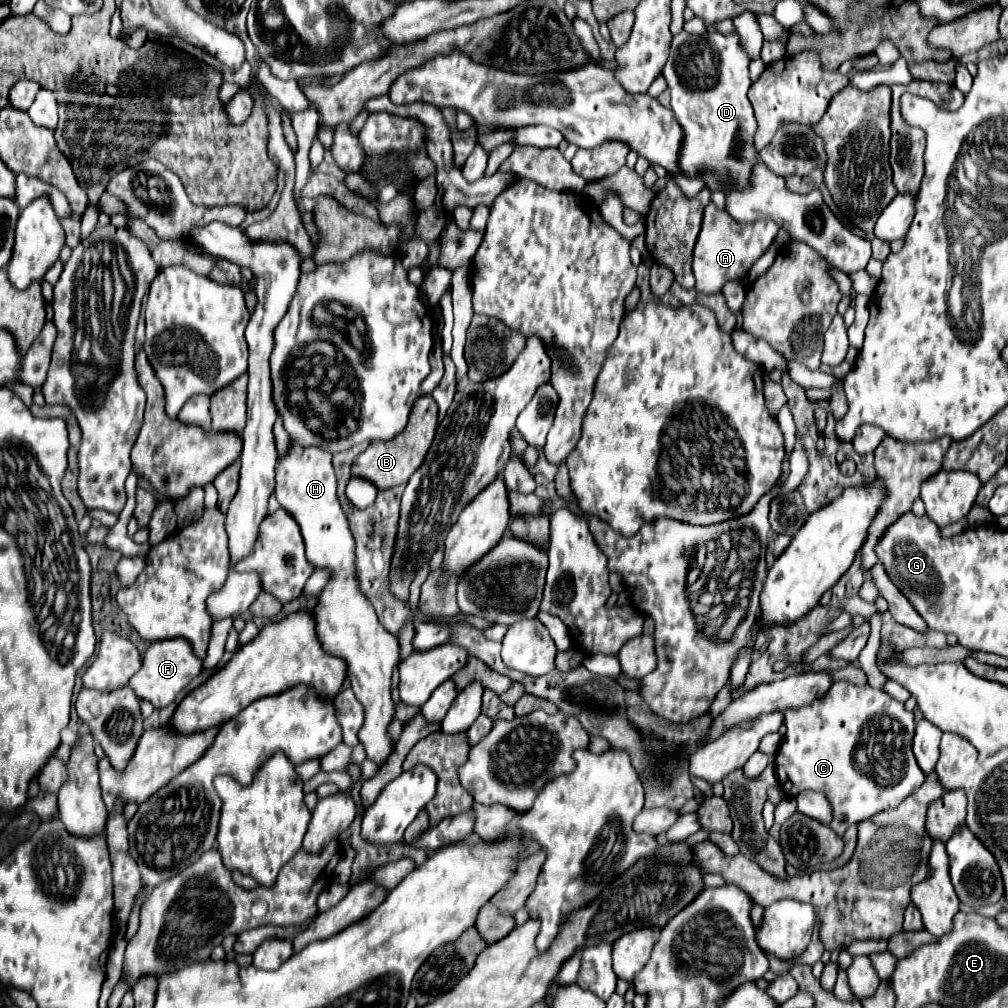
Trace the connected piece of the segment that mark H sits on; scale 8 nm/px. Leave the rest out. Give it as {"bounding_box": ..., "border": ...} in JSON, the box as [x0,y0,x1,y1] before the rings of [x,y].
{"bounding_box":[274,443,400,763],"border":[[[294,443],[276,465],[274,495],[300,525],[306,543],[306,557],[310,563],[330,573],[330,579],[318,597],[318,605],[314,607],[318,641],[326,653],[346,659],[352,691],[366,711],[366,721],[358,737],[364,743],[368,759],[384,763],[394,747],[394,741],[386,735],[386,727],[394,717],[390,679],[394,667],[400,661],[400,639],[382,627],[368,595],[360,589],[354,549],[356,539],[336,495],[332,455],[320,447],[302,447]]]}

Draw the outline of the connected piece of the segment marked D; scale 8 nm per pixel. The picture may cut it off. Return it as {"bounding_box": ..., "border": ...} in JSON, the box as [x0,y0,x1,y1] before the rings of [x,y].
{"bounding_box":[664,29,760,191],"border":[[[716,29],[706,31],[704,35],[690,35],[686,31],[674,35],[670,57],[664,65],[664,77],[670,87],[672,95],[672,111],[676,121],[682,127],[684,141],[680,147],[678,165],[686,173],[688,179],[702,179],[710,191],[742,191],[750,187],[750,175],[754,165],[760,161],[758,151],[754,147],[754,133],[758,129],[754,109],[746,97],[752,81],[748,77],[748,63],[750,57],[742,51],[738,33],[722,35]]]}

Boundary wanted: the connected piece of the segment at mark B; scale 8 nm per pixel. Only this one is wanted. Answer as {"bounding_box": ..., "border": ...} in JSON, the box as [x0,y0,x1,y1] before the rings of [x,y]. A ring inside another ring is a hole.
{"bounding_box":[352,395,438,489],"border":[[[430,395],[418,397],[418,403],[414,403],[414,411],[410,413],[410,423],[406,425],[406,431],[402,431],[402,435],[396,435],[390,441],[372,441],[368,449],[354,459],[352,475],[370,479],[378,489],[388,489],[406,483],[406,479],[410,479],[410,475],[422,465],[422,459],[426,457],[426,451],[432,445],[436,425],[438,425],[436,401]]]}

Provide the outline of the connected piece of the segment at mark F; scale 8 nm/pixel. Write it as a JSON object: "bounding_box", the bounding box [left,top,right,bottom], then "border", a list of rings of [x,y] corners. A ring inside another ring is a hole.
{"bounding_box":[130,639,204,707],"border":[[[166,639],[166,641],[154,641],[146,653],[142,655],[142,669],[130,679],[130,687],[140,699],[148,699],[154,707],[164,707],[170,701],[176,699],[178,693],[186,689],[186,685],[198,677],[204,669],[204,659],[200,659],[188,639]]]}

